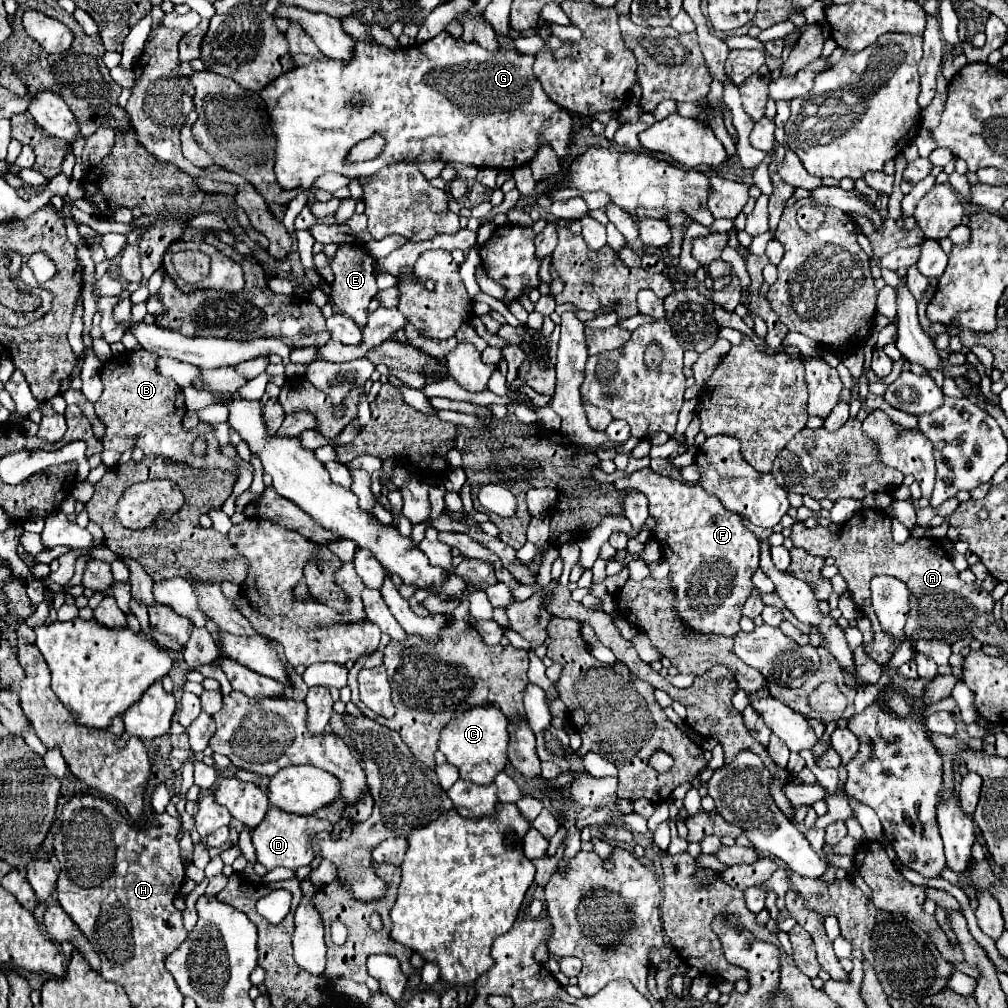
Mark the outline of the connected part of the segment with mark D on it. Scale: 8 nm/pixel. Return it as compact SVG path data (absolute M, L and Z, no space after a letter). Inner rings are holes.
M271 807L263 819L263 823L259 823L251 837L253 837L253 845L255 845L255 853L257 853L257 861L261 865L267 867L267 871L273 871L275 867L287 867L287 869L299 869L303 865L309 865L313 855L311 849L311 837L319 832L332 832L333 825L329 821L321 821L315 815L303 817L303 815L295 815L295 813L285 813L277 807Z

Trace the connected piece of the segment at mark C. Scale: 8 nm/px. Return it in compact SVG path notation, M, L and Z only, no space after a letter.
M475 707L471 713L463 713L445 725L439 739L439 751L447 757L447 763L459 769L461 779L469 779L479 785L491 785L495 775L507 765L507 717L495 707Z

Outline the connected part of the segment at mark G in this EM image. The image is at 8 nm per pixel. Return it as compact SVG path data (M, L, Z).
M443 31L427 43L395 51L377 43L365 45L359 41L353 49L351 61L317 59L305 67L293 67L273 79L259 93L267 105L267 115L275 133L277 183L285 191L309 191L315 179L329 171L349 177L371 175L365 173L371 171L365 167L343 167L343 159L355 143L371 137L373 133L381 133L387 141L383 153L379 155L379 167L375 169L399 161L445 161L475 167L515 169L533 159L539 147L539 135L551 143L559 157L565 157L573 119L567 111L547 99L531 69L533 59L533 55L507 49L489 53L477 43L465 43L461 39L455 41Z

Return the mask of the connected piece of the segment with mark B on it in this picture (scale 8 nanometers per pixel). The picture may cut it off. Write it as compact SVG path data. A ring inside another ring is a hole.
M139 349L139 351L127 351L123 355L111 357L103 365L101 369L103 393L95 403L95 413L107 425L103 447L113 449L117 453L141 447L145 455L161 455L175 463L185 463L189 467L221 469L233 475L239 475L237 463L221 453L219 441L213 433L211 423L199 423L191 431L183 427L183 417L187 411L183 389L171 377L165 377L157 371L157 361L159 361L159 355ZM195 435L207 435L207 443L209 443L207 459L195 459L195 455L191 455L191 451L187 449L191 447L191 439L195 439ZM159 447L181 447L181 449L159 451Z

